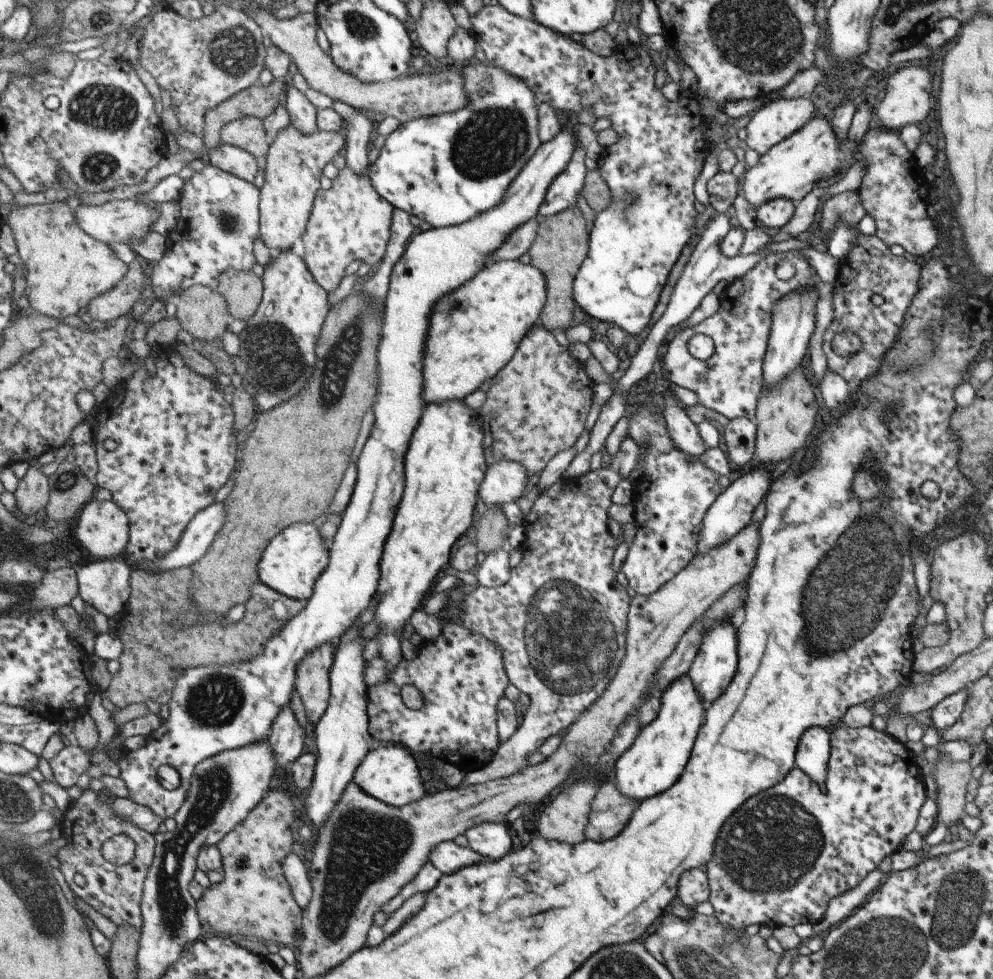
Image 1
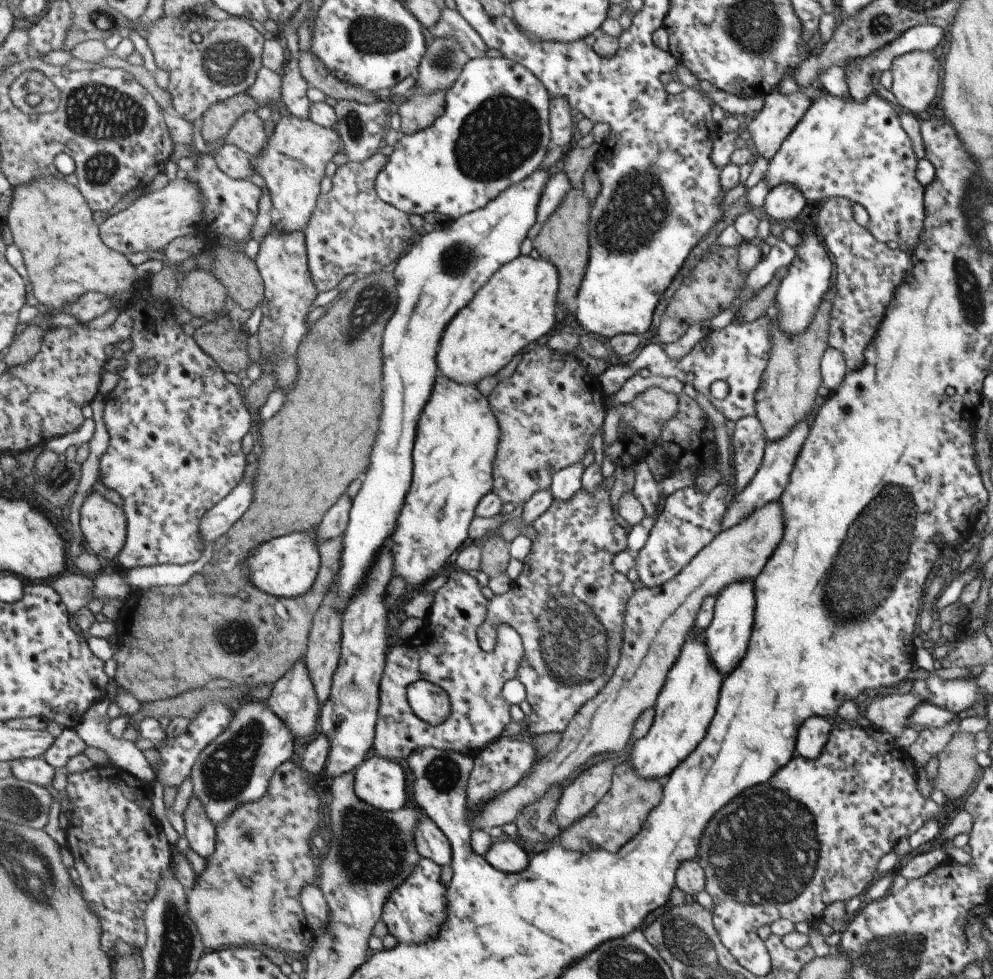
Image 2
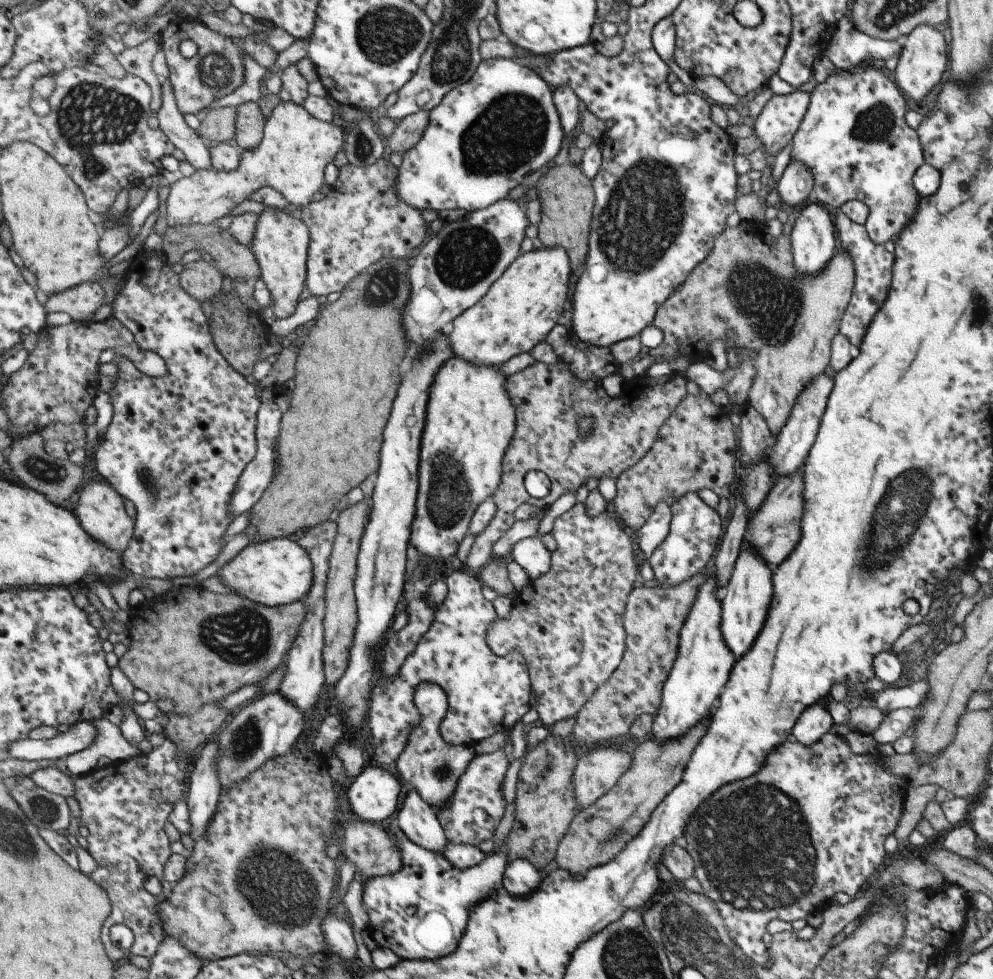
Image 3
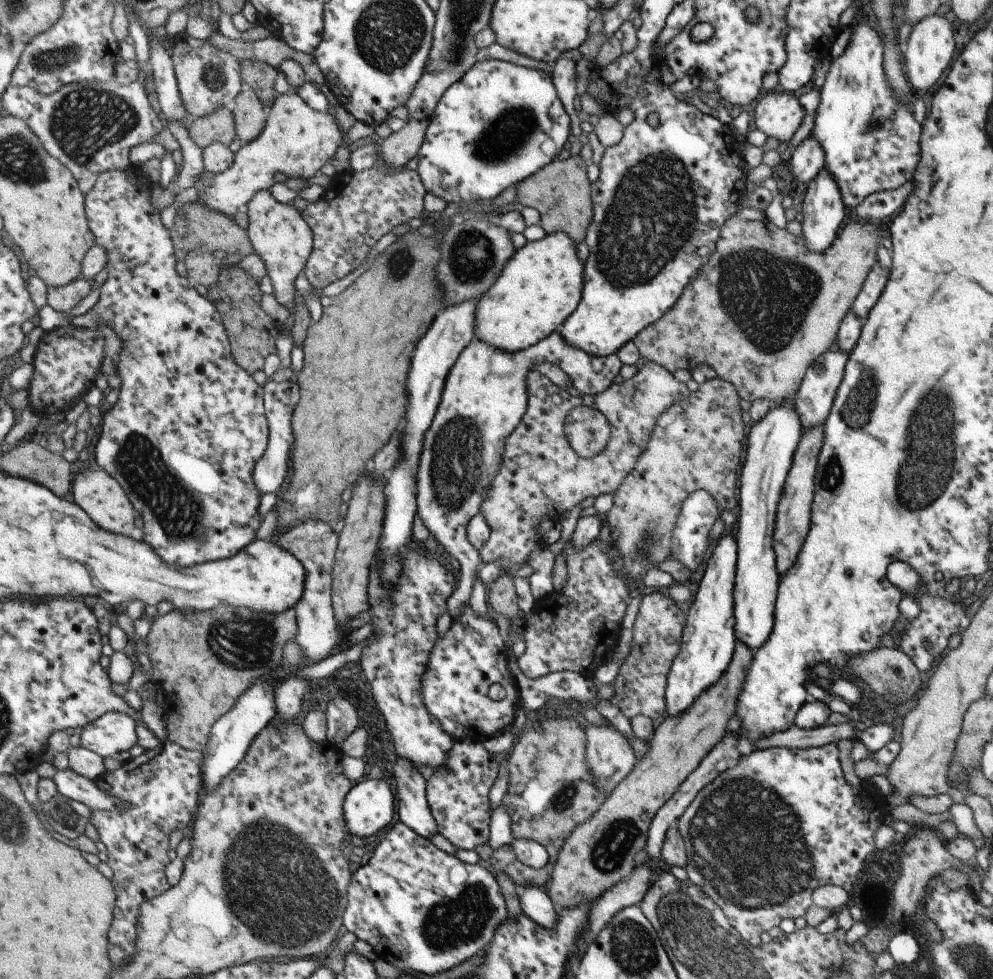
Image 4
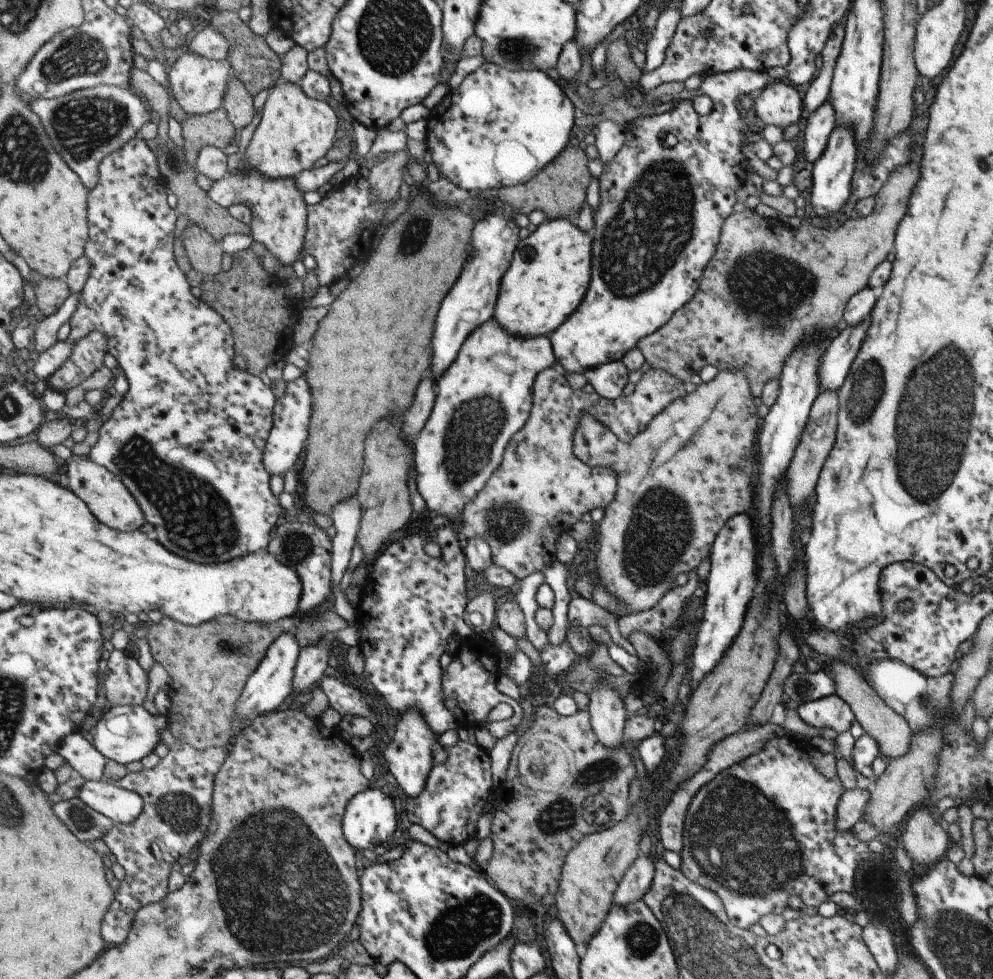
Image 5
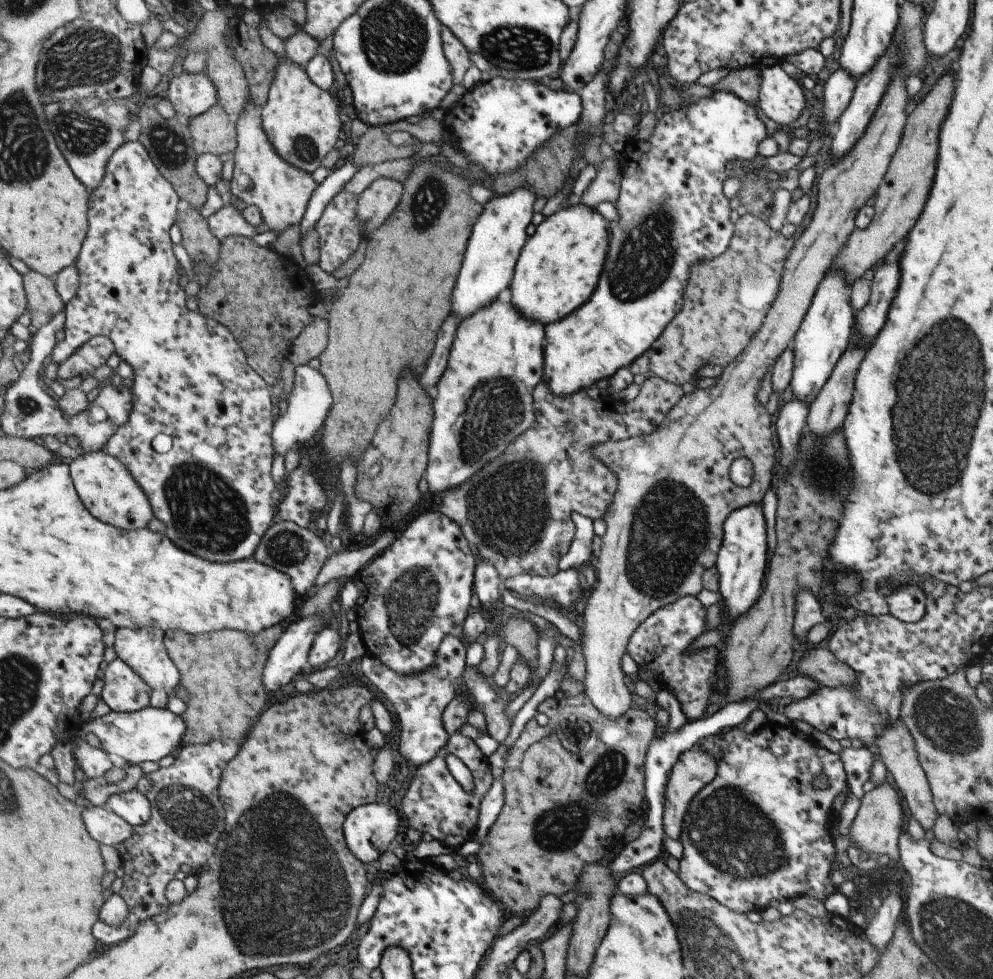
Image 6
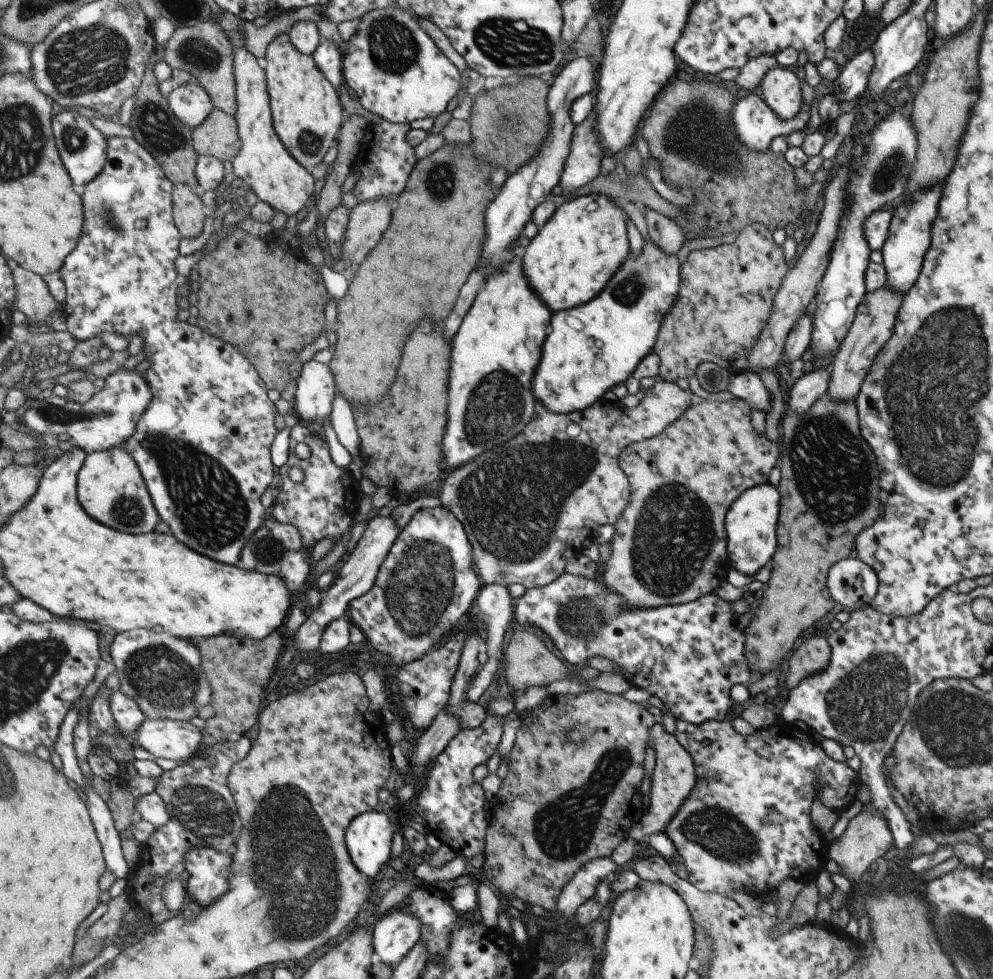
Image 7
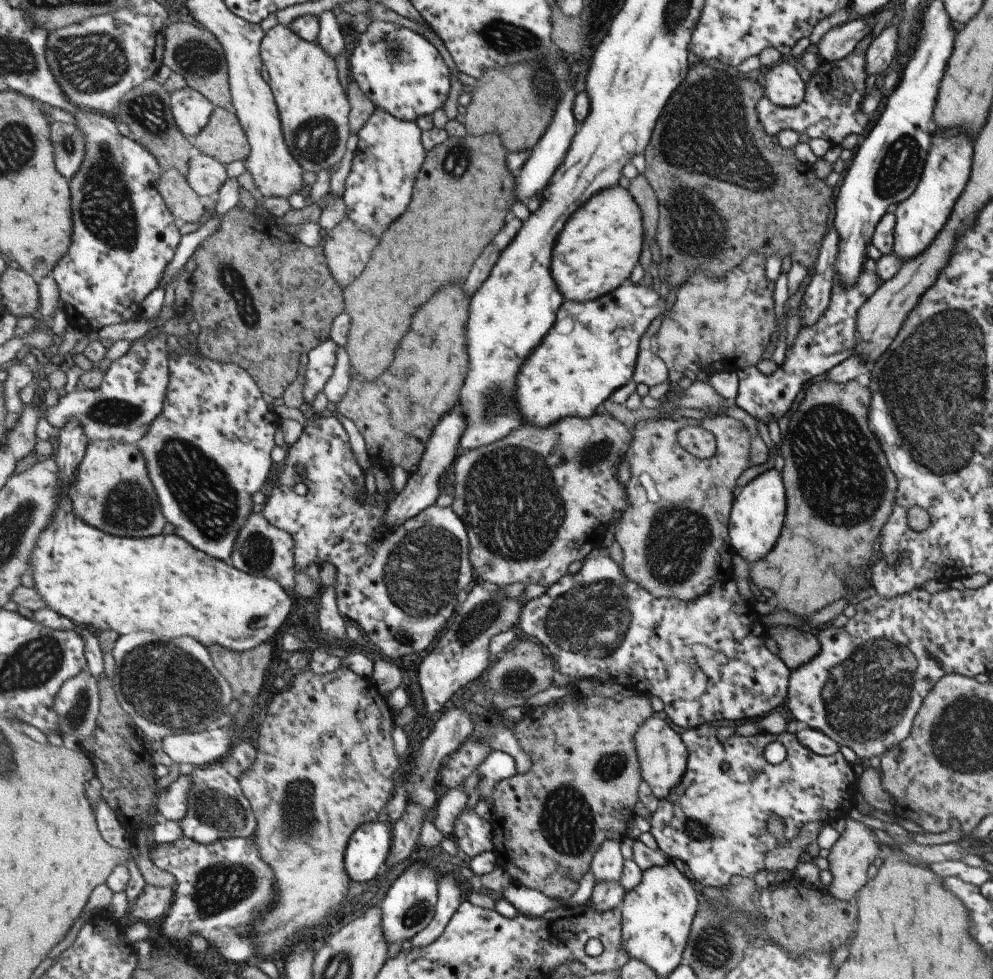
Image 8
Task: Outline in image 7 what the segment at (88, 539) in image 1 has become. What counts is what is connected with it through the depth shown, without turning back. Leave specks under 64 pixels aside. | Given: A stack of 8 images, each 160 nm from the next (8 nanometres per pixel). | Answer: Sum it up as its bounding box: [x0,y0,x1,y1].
[77,445,161,534]

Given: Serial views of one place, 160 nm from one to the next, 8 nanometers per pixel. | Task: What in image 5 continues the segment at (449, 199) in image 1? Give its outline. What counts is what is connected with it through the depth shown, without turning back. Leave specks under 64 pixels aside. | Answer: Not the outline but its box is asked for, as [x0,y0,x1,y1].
[427,62,577,191]

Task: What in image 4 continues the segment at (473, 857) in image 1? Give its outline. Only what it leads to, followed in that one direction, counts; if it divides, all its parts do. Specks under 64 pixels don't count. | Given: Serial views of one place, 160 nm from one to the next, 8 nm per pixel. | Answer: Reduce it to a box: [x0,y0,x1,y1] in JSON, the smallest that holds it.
[394,757,438,838]

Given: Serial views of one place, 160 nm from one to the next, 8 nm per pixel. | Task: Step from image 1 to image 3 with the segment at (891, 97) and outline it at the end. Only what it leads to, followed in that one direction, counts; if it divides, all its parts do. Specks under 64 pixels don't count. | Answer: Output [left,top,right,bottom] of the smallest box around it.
[891,26,947,103]

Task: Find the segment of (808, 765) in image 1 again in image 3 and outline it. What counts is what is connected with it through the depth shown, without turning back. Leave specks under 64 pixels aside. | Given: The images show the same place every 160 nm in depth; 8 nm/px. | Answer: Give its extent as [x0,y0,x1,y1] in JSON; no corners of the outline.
[791,702,832,746]

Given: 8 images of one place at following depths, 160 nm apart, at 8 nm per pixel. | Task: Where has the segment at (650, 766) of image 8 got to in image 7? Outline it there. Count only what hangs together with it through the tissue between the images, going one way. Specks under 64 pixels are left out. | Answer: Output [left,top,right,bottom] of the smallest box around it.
[630,723,695,842]

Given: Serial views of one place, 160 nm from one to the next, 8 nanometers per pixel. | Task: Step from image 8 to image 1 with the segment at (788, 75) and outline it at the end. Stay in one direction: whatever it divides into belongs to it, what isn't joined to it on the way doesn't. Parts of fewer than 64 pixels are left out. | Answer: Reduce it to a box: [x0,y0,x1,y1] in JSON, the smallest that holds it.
[744,97,813,155]

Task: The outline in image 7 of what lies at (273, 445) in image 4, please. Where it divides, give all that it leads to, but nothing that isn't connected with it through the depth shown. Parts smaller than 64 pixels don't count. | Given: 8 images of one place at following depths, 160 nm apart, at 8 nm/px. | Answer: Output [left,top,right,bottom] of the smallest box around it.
[293,359,338,424]

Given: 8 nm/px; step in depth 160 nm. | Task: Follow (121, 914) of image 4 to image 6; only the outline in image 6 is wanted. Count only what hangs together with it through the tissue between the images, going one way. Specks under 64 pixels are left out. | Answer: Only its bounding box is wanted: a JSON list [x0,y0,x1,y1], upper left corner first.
[95,739,241,945]

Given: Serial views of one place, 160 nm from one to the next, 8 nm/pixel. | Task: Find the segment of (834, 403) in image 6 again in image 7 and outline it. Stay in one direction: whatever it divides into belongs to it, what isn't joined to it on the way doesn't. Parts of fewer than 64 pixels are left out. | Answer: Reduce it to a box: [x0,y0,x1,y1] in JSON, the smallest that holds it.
[827,285,904,401]

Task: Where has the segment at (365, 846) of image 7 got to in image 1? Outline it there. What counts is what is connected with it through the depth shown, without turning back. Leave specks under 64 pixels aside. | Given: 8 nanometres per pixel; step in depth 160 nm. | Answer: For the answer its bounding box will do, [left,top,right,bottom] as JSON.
[354,743,425,807]

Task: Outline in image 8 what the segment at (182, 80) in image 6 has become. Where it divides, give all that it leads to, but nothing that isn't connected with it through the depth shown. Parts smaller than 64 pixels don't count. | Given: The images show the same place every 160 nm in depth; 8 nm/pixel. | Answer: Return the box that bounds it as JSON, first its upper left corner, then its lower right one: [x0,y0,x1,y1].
[171,86,216,139]

